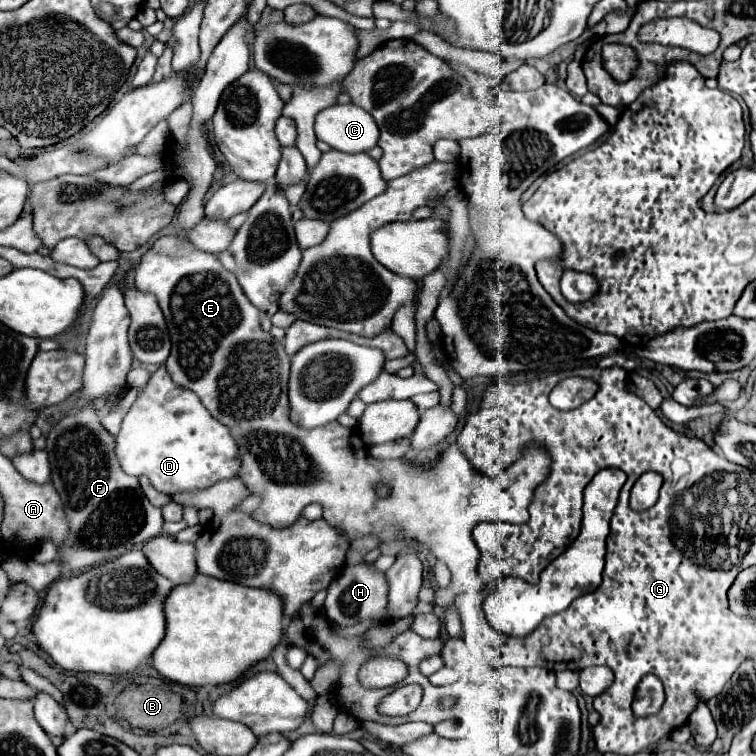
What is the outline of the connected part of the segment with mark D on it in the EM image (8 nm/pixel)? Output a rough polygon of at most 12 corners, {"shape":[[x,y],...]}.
{"shape":[[161,365],[115,437],[173,495],[239,475],[229,429]]}

